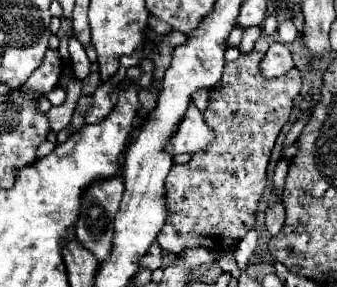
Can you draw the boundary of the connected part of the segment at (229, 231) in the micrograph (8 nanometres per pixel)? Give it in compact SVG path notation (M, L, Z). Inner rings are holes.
M260 38L252 52L226 64L224 78L210 92L210 102L204 112L204 120L216 132L216 140L204 154L194 154L188 164L174 164L168 174L170 214L164 230L160 230L158 244L172 254L200 244L212 252L234 248L254 226L258 200L266 188L270 152L302 88L302 76L296 68L284 78L262 78L258 64L266 48L266 38Z

